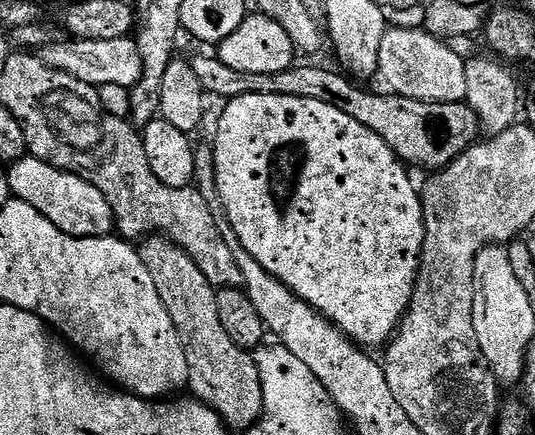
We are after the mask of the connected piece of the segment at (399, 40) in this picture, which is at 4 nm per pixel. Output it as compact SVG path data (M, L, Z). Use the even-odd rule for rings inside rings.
M388 28L386 35L382 37L378 65L380 78L384 79L390 86L388 88L396 95L423 100L426 103L457 103L466 100L466 60L451 51L446 42L422 28Z

